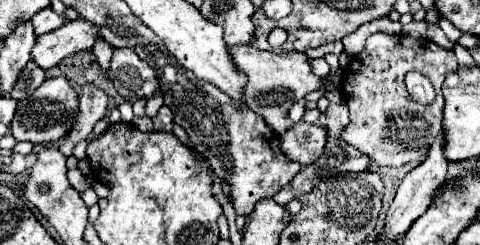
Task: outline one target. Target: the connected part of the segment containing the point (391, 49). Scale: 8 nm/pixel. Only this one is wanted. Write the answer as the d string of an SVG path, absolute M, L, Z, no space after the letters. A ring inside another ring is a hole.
M371 35L363 53L355 55L343 71L341 93L349 107L349 123L341 139L367 155L375 165L401 167L411 161L421 161L433 139L441 133L443 121L443 93L441 85L449 71L457 69L453 51L445 51L429 39L413 39L405 35ZM419 71L431 79L435 87L435 101L413 109L413 99L405 89L405 73Z

